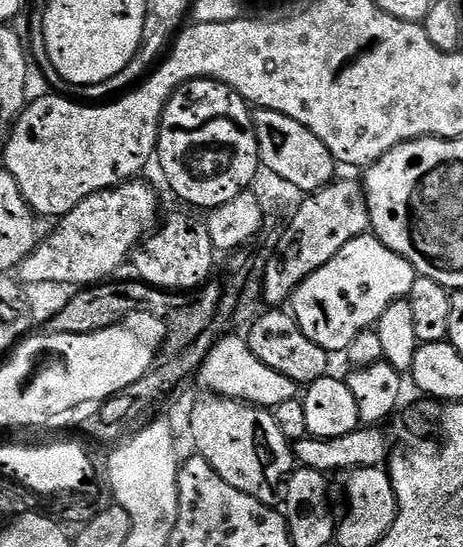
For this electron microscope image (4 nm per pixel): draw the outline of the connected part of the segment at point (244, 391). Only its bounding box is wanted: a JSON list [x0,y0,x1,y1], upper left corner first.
[199,337,299,408]

